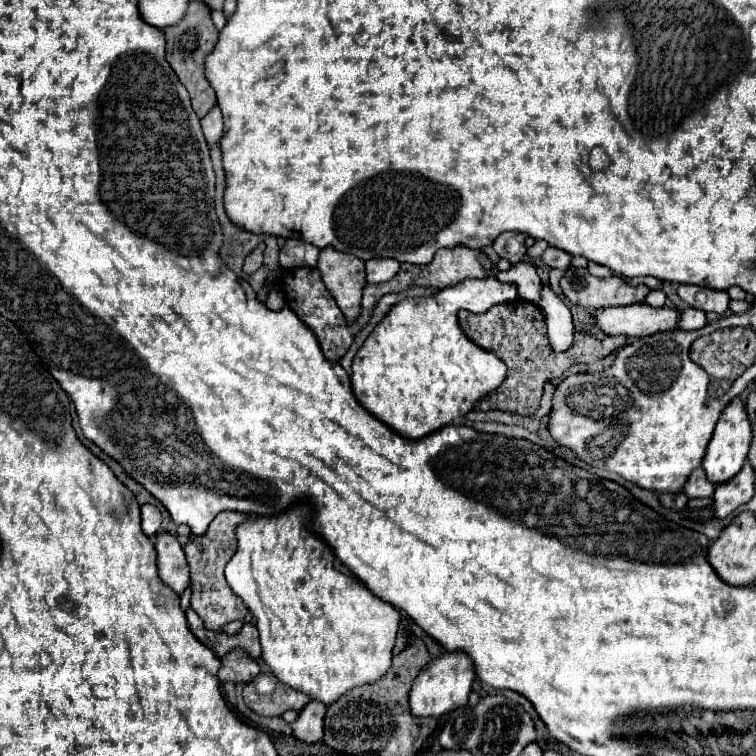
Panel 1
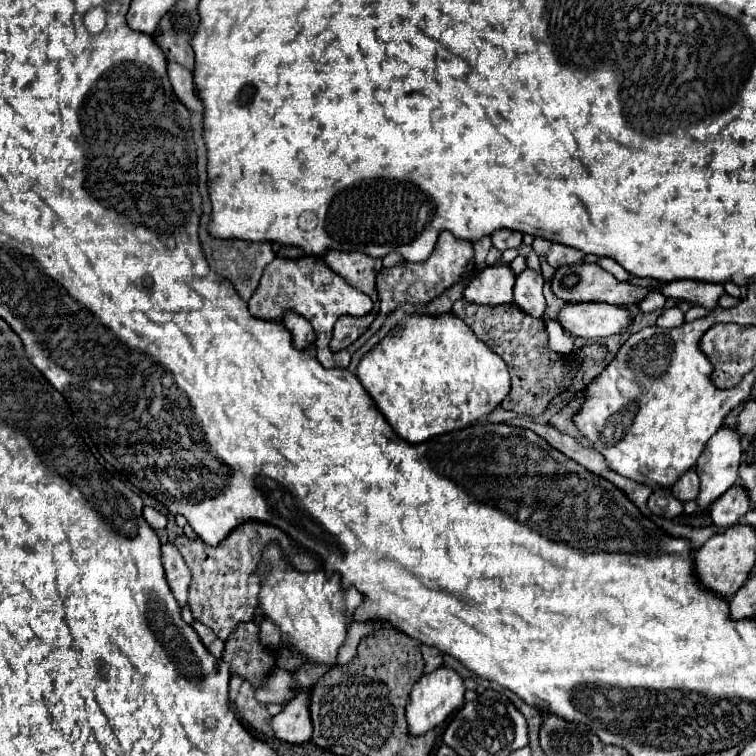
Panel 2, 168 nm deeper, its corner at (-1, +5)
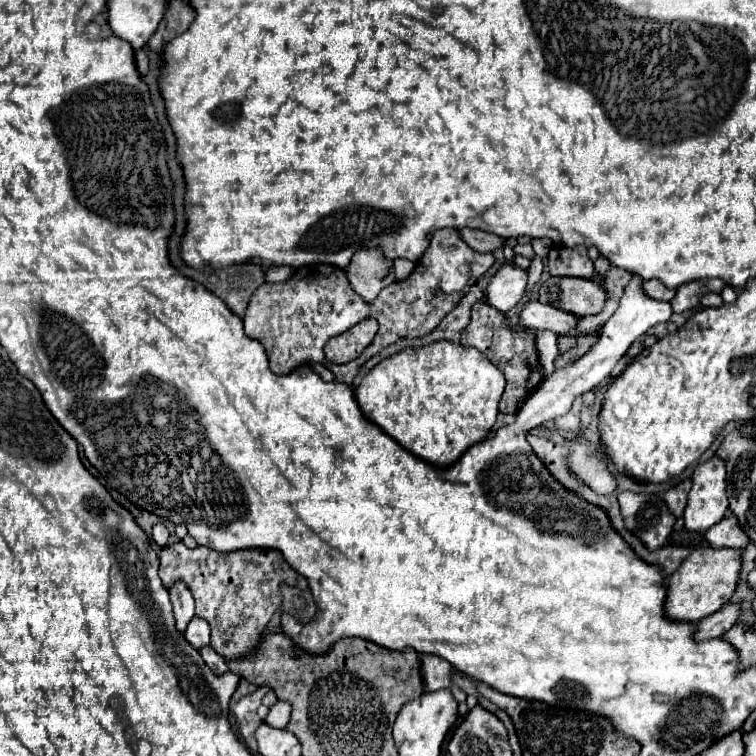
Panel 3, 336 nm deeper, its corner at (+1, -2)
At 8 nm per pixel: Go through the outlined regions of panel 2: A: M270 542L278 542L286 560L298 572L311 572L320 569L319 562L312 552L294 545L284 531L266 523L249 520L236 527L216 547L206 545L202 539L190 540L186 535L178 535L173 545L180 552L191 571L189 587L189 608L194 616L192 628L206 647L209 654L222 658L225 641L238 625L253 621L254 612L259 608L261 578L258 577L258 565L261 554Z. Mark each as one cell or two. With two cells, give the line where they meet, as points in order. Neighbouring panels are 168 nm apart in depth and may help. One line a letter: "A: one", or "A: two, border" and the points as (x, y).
A: two, border (195, 621), (197, 620), (205, 624), (224, 642)

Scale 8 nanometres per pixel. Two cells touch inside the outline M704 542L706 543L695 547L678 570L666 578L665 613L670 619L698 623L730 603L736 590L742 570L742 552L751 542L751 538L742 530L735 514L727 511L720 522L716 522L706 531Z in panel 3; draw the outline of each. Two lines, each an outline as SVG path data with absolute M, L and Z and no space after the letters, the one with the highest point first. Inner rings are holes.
M727 511L720 522L716 522L706 531L704 542L715 548L735 548L743 551L751 542L751 538L742 530L735 514Z
M706 543L695 547L678 570L666 578L666 617L698 623L702 618L715 614L722 606L730 603L742 570L742 552L735 548L715 548Z

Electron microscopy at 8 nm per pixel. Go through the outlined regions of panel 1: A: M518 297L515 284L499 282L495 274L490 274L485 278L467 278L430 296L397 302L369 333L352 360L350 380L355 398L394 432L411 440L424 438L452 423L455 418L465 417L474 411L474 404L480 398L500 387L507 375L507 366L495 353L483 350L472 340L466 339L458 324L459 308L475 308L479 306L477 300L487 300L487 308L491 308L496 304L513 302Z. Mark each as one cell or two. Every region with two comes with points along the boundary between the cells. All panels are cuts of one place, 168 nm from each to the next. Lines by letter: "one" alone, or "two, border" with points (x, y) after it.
A: one

